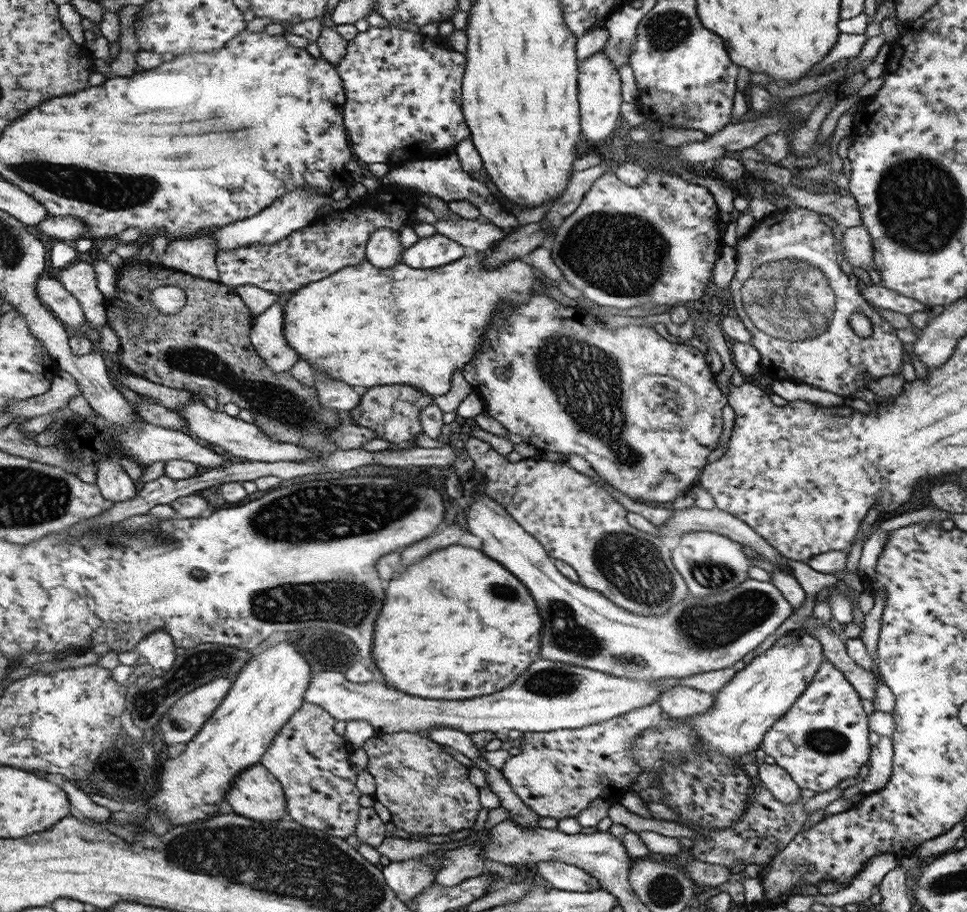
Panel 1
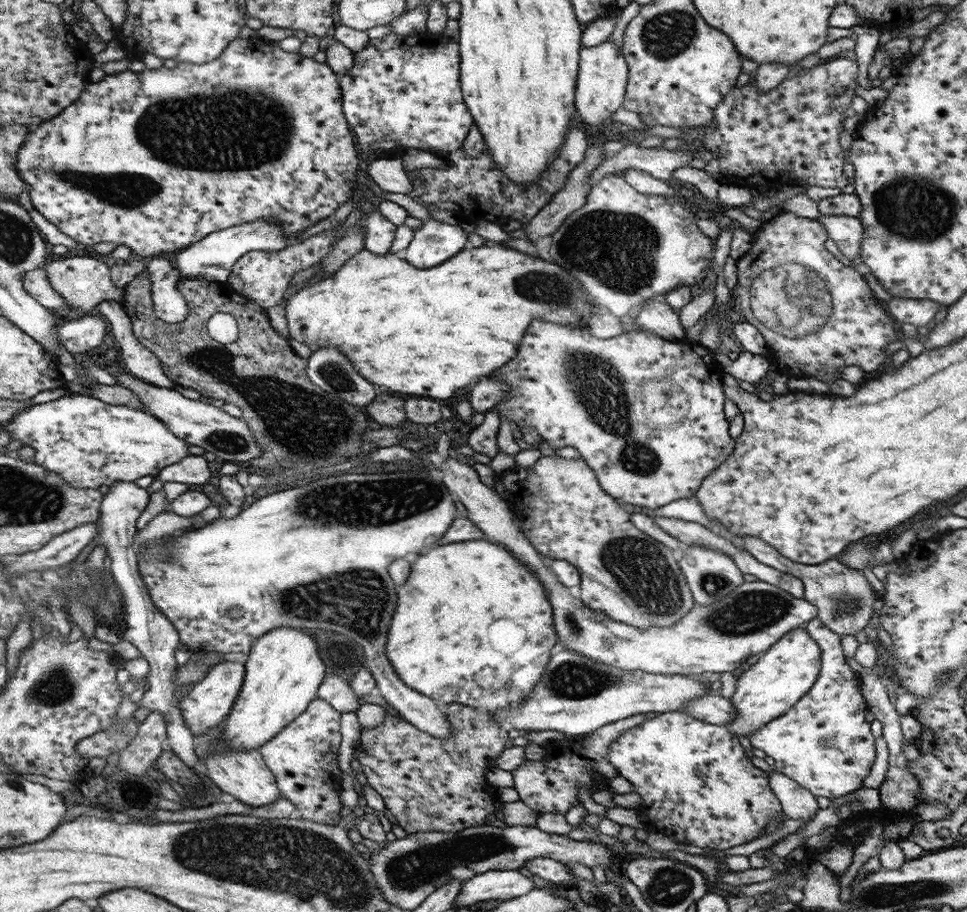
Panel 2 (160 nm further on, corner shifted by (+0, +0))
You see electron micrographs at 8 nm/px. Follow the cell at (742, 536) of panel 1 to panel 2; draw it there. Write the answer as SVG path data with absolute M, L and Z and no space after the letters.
M744 536L744 548L762 564L776 570L791 574L802 580L804 585L803 599L817 608L817 618L830 631L838 634L855 636L863 631L873 618L874 602L877 600L875 591L859 569L843 565L837 558L828 559L817 565L805 565L782 556L775 548L764 544L759 538Z

